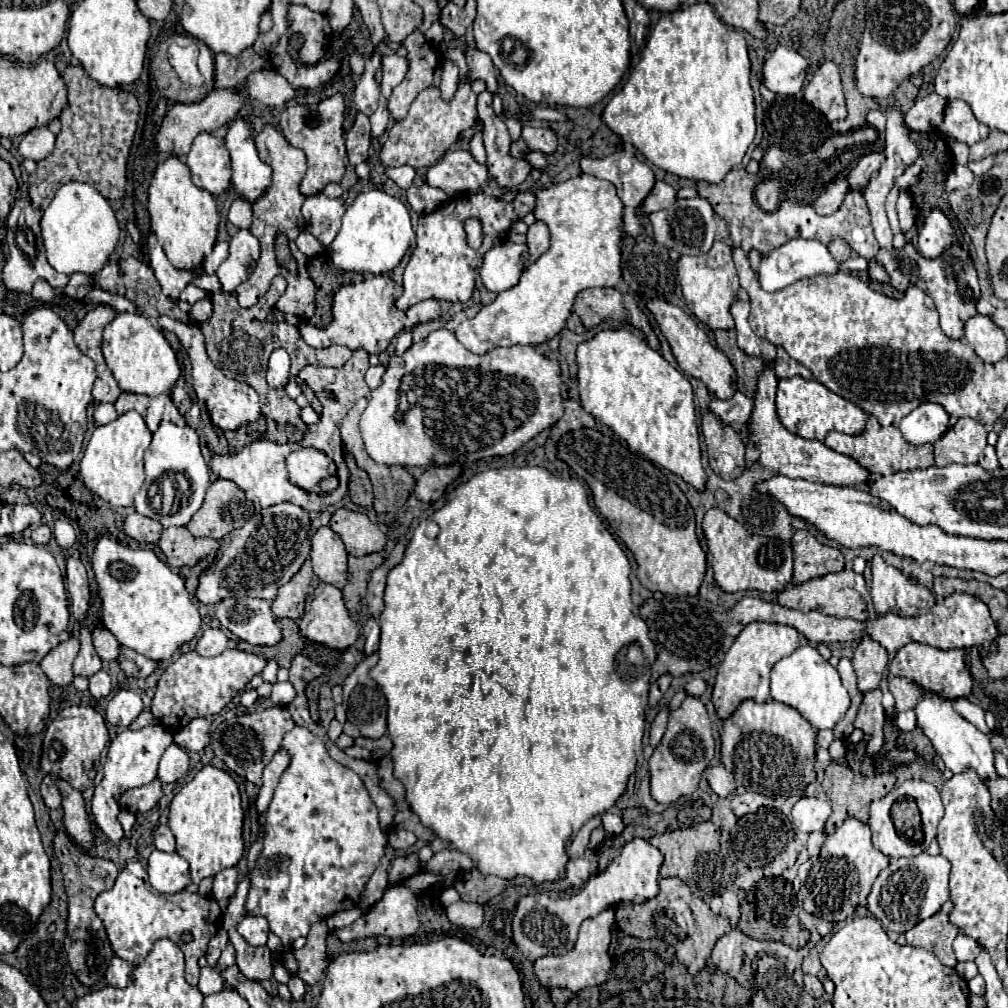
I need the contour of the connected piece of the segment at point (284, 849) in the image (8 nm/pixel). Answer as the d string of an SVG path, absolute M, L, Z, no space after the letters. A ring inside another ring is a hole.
M294 726L288 734L284 734L280 748L288 752L290 764L280 776L266 812L264 848L256 860L256 866L248 872L250 890L244 910L246 914L264 916L270 930L282 940L284 948L290 948L296 938L308 934L314 922L320 922L340 910L354 908L360 902L366 882L384 856L386 836L380 830L378 810L360 776L334 762L324 744L310 730L304 730L304 726Z

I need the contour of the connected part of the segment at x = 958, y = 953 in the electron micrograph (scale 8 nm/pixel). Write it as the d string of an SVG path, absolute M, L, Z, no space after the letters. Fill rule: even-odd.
M958 934L953 942L953 950L957 961L974 961L982 948L978 946L976 940Z

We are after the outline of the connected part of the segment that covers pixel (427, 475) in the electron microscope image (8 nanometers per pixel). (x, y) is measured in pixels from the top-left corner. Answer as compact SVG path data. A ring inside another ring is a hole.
M430 466L416 482L414 496L422 502L436 502L444 496L448 484L462 474L460 466Z

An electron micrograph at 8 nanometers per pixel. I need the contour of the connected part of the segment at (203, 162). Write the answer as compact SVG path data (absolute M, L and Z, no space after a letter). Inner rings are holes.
M198 134L192 142L192 150L186 156L186 166L190 168L190 178L202 190L208 190L212 196L220 196L230 186L230 154L222 142L214 134Z

